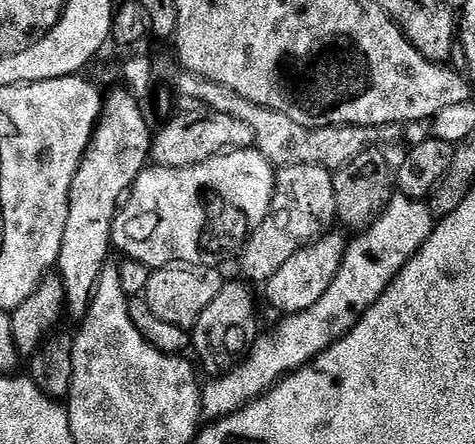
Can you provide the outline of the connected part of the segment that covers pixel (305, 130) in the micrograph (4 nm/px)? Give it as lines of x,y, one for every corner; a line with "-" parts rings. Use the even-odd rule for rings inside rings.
179,71
175,77
173,101
185,113
198,113
200,109
208,109
217,111
217,115
233,115
233,119
241,119
253,130
254,148
263,153
265,159
269,159
276,167
316,165
332,171
342,171
366,149
372,148
378,142
375,140
380,133
378,128
365,125
301,127
301,123
297,123
281,111
273,111
269,107
251,103
249,99
243,99
241,95
237,95
237,91
229,91
229,87
221,87
221,83
213,83
213,79
205,79
201,75
186,71

